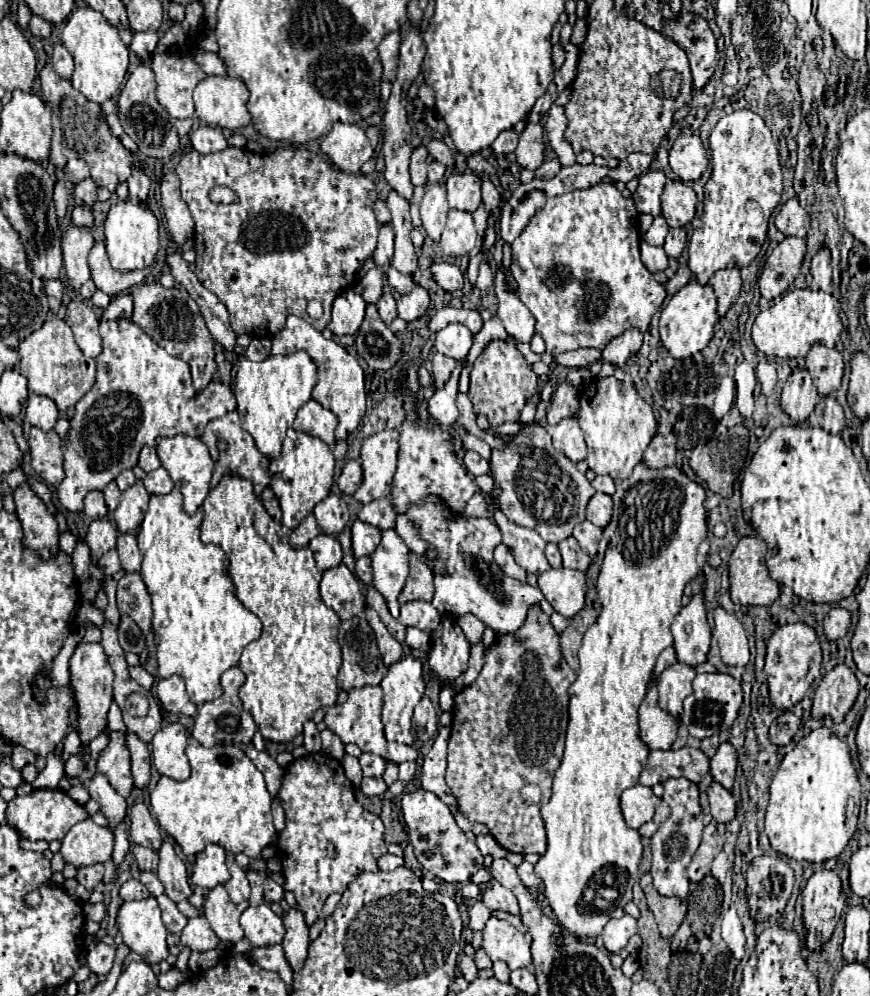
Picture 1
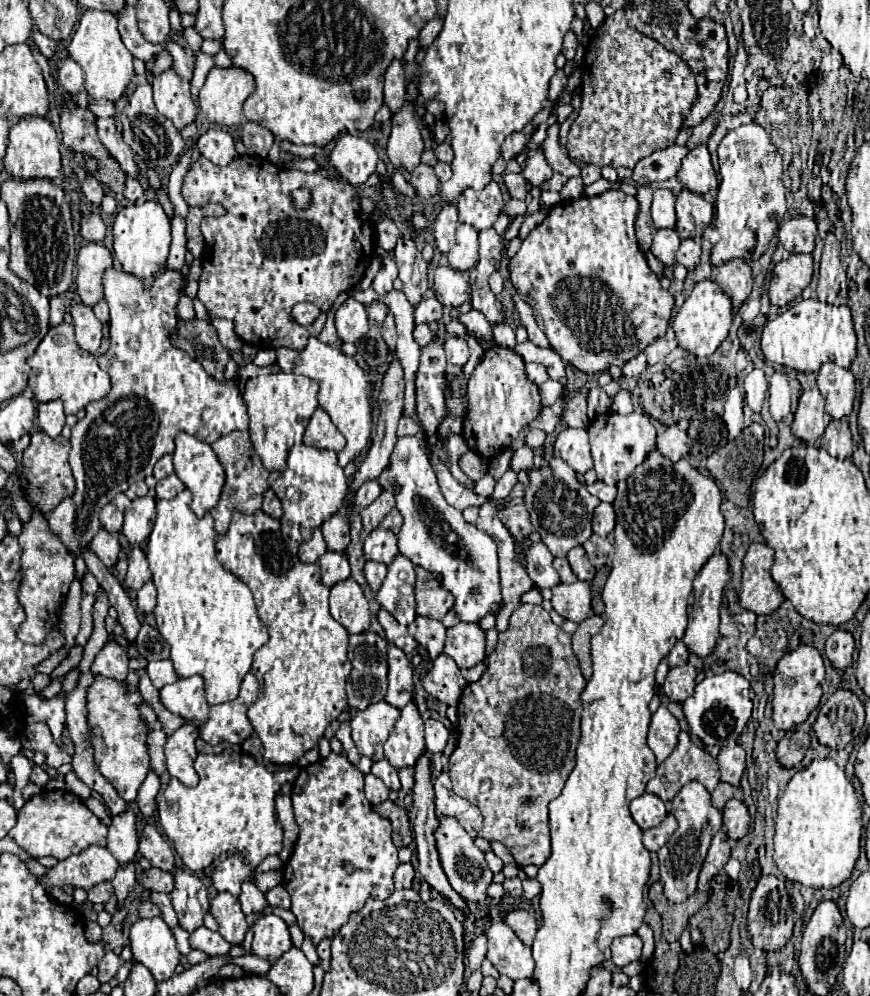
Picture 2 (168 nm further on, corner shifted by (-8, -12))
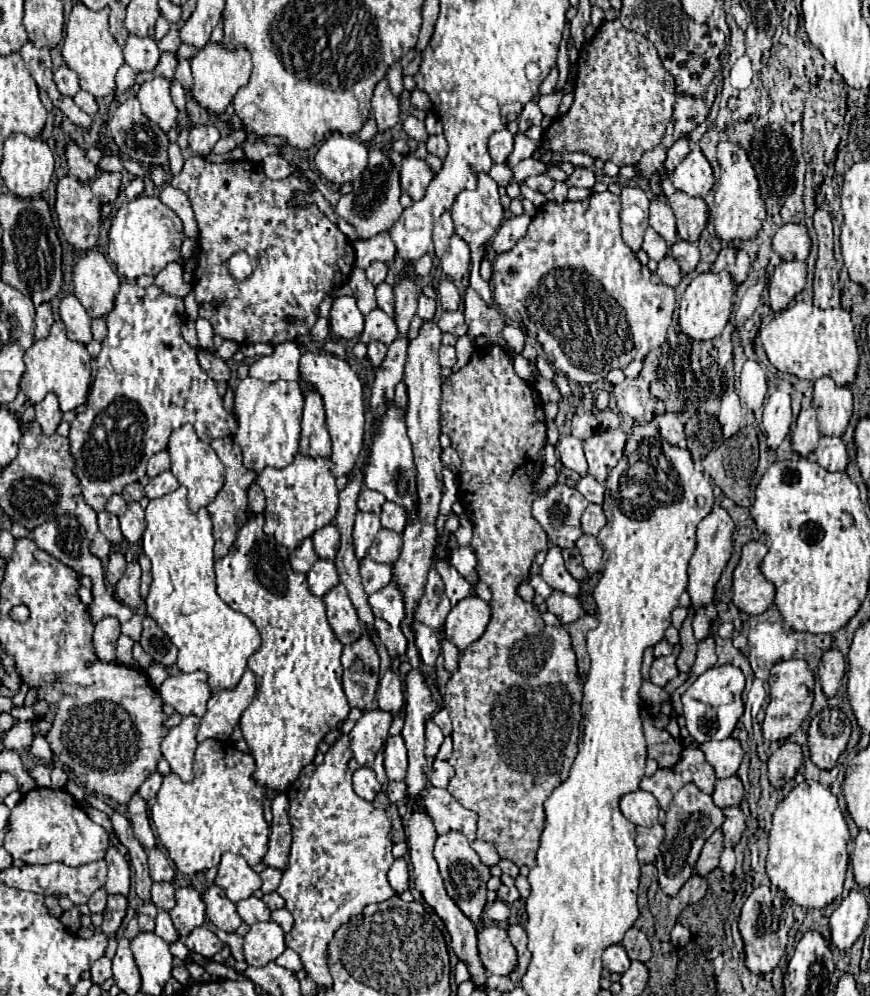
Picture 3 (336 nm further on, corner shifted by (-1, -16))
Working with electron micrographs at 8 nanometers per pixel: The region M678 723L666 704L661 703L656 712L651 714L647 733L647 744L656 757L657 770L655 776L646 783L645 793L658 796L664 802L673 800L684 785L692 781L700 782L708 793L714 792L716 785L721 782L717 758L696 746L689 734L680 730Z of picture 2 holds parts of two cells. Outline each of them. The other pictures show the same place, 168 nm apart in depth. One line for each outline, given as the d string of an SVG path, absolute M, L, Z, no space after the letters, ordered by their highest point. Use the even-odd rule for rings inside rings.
M661 703L654 714L647 733L647 744L656 757L657 765L668 759L675 752L679 742L680 726L666 704Z
M680 731L675 752L672 752L667 760L657 765L655 776L646 783L645 793L658 796L664 802L670 801L675 798L685 784L692 781L700 782L708 793L714 792L716 785L721 782L717 758L713 758L708 752L696 746L688 735L686 732Z

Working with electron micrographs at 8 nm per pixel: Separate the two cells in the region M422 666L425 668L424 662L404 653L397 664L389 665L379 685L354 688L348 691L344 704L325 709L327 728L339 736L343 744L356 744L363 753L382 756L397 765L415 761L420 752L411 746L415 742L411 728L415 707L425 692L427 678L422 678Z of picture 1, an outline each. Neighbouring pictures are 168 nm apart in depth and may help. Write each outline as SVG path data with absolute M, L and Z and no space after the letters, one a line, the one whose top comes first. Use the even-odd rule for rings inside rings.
M404 653L397 664L389 665L385 677L380 681L380 687L384 693L381 719L384 726L384 734L388 741L404 745L412 745L415 737L411 731L412 717L416 705L420 703L425 692L426 676L422 678L422 666L424 662Z
M380 685L363 686L363 688L354 688L348 691L348 697L344 704L335 704L335 706L325 709L326 714L324 722L327 728L332 730L336 736L340 737L343 744L356 744L363 753L382 756L384 760L397 763L397 765L415 761L420 752L411 745L404 745L396 742L390 742L384 734L384 726L381 719L383 709L384 693Z

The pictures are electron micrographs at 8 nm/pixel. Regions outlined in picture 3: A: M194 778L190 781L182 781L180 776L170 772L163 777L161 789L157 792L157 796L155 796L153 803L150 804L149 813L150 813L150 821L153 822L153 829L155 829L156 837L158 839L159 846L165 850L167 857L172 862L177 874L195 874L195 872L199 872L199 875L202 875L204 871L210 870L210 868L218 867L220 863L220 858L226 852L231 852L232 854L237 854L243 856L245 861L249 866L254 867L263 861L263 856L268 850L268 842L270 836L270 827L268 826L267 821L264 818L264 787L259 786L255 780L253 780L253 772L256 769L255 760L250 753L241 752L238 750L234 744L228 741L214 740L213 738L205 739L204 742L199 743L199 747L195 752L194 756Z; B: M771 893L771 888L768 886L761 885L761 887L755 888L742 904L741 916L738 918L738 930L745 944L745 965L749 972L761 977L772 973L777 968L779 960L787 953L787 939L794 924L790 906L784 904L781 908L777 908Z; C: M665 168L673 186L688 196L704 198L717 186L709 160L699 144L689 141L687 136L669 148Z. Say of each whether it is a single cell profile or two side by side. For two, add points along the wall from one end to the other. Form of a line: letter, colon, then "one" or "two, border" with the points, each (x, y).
A: one
B: one
C: two, border (690, 141), (688, 152), (672, 170), (671, 175)

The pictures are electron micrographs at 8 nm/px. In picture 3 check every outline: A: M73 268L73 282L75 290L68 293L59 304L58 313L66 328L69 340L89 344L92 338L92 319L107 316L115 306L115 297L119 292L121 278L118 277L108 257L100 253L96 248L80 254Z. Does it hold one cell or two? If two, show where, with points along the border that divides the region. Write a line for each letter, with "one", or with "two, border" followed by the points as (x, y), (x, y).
A: two, border (72, 292), (82, 306), (91, 319)

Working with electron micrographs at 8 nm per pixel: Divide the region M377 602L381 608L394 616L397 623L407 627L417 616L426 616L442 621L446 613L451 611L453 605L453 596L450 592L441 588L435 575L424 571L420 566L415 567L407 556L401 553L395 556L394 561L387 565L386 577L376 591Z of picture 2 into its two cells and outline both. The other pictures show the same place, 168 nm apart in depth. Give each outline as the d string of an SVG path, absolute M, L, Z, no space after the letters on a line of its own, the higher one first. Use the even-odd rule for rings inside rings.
M401 553L387 565L386 577L376 591L381 608L394 616L397 623L407 627L416 619L415 565Z
M415 567L415 573L415 612L417 616L426 616L442 621L446 613L452 609L452 594L444 591L437 577L424 571L424 568Z

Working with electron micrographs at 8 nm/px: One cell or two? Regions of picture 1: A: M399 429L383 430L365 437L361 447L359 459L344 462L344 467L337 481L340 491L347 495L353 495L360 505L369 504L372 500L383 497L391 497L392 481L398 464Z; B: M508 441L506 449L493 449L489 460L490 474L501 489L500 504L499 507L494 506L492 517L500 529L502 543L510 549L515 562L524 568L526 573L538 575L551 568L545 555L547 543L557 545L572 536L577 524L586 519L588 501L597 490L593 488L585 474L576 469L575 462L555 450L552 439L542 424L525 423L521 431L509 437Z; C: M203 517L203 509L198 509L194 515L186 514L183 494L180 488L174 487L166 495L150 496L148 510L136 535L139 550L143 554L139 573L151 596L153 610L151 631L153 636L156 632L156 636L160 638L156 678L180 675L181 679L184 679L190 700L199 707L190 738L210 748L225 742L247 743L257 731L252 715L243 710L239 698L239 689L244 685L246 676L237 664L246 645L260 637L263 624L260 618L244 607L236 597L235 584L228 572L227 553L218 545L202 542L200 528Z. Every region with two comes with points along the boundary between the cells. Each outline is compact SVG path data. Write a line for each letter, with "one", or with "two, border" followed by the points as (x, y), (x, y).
A: two, border (359, 458), (362, 481), (353, 494)
B: two, border (499, 507), (514, 523), (531, 528), (547, 542)
C: two, border (236, 665), (229, 667), (221, 675), (219, 682), (222, 692), (198, 706)

